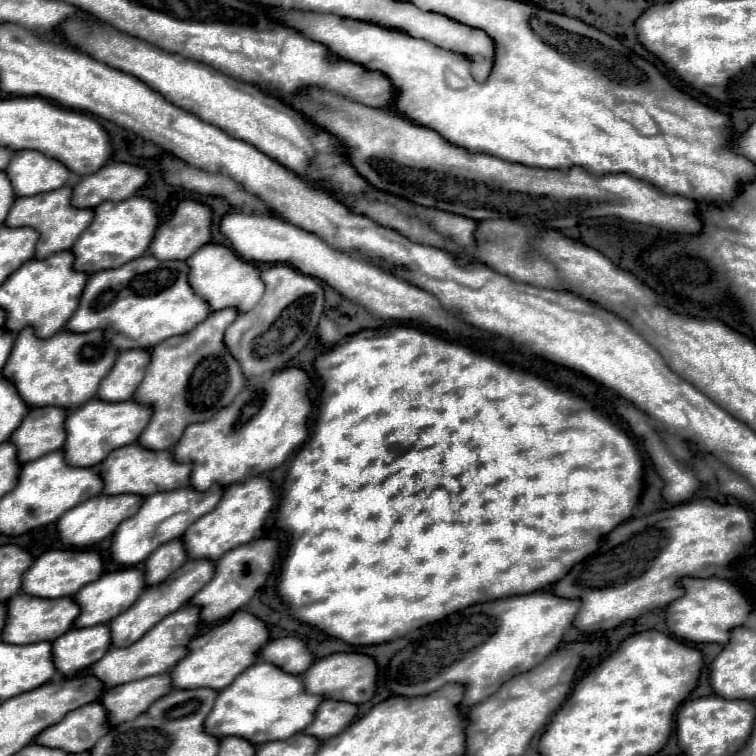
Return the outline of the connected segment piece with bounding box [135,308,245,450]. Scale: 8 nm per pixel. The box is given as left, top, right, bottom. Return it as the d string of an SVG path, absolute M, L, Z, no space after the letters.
M233 308L213 312L191 332L167 338L165 342L153 346L149 352L149 364L145 368L145 378L135 390L135 400L149 406L153 412L147 428L137 438L141 446L147 450L173 448L189 424L207 422L219 410L229 406L229 402L233 402L233 398L241 392L245 386L245 376L223 346L225 328L235 318L237 310Z

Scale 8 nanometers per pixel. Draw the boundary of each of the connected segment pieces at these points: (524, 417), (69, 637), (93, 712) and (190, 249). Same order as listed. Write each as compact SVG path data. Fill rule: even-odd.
M385 326L385 328L377 328L377 330L361 330L353 336L349 336L343 344L315 356L313 368L315 368L315 374L319 376L319 380L323 382L323 390L321 390L321 396L319 396L319 414L317 414L315 424L313 424L313 440L309 438L309 442L305 442L305 446L297 452L297 456L295 456L295 460L293 460L289 472L287 472L287 478L281 486L281 502L279 502L279 508L277 508L277 520L273 524L275 530L281 530L289 536L289 546L287 546L287 554L285 554L283 568L281 568L281 574L279 574L279 582L275 586L275 594L285 602L289 614L297 622L309 624L309 626L321 630L323 634L327 634L331 638L339 638L339 640L343 640L345 644L351 644L351 646L383 644L383 642L399 638L399 636L405 636L411 630L433 624L433 622L437 622L437 620L441 620L441 618L445 618L445 616L449 616L457 610L463 610L465 606L473 606L473 602L487 602L487 600L493 600L493 598L507 598L507 596L515 596L515 594L531 594L531 592L543 590L543 588L551 586L553 582L557 582L557 578L563 578L571 570L571 566L575 566L577 562L581 562L583 558L593 554L601 546L603 536L609 534L621 522L629 520L633 516L633 510L637 508L639 496L643 492L643 458L641 458L637 446L633 444L633 440L617 424L613 424L605 414L601 414L593 406L589 406L583 398L575 396L569 390L559 390L557 386L549 384L547 380L543 380L539 376L527 374L519 368L511 368L503 362L493 360L491 356L473 352L467 346L441 340L437 336L431 336L427 332L421 332L417 328L407 328L407 326Z
M105 624L73 628L69 634L57 638L57 642L51 642L53 664L59 676L71 676L97 662L109 648L109 630Z
M91 702L71 710L61 722L37 734L33 742L47 748L59 748L67 754L77 754L89 750L107 732L109 726L105 724L103 706Z
M183 200L171 218L159 224L153 242L149 244L149 254L157 260L187 260L195 250L211 240L211 212L207 206L195 200Z

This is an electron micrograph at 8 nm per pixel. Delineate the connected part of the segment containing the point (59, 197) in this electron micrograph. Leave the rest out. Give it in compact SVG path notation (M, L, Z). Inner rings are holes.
M63 186L59 190L37 194L37 196L17 198L17 202L13 202L13 210L9 210L9 218L5 218L3 224L9 228L27 226L39 234L35 246L35 258L47 258L49 254L69 250L93 220L93 210L77 210L69 204L69 198L71 198L71 186Z

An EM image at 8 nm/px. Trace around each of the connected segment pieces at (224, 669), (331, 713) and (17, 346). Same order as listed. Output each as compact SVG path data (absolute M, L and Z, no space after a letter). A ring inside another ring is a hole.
M243 610L235 612L223 624L213 626L211 630L195 636L189 642L185 656L179 658L169 670L171 688L175 690L211 688L217 692L223 690L225 686L229 686L229 682L233 682L233 678L237 678L237 674L241 674L241 670L245 670L257 660L257 650L267 644L267 636L269 630L259 618Z
M323 700L313 716L313 722L303 730L305 734L317 734L321 742L325 738L333 738L333 734L339 734L349 726L349 722L355 718L357 706L347 704L347 702L333 702L333 700Z
M31 328L21 330L13 342L13 354L5 364L1 376L17 388L17 394L29 408L57 406L63 410L75 410L95 398L99 382L113 368L117 350L103 340L101 330L89 334L73 334L67 330L57 332L51 338L37 338Z

